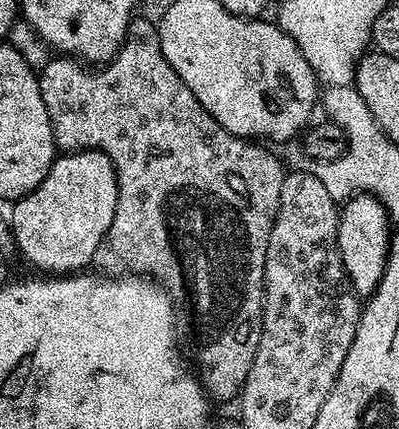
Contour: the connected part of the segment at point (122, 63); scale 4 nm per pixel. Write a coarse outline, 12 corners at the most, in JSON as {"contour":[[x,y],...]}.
{"contour":[[131,20],[37,70],[114,164],[93,268],[159,282],[214,399],[260,347],[284,168]]}

